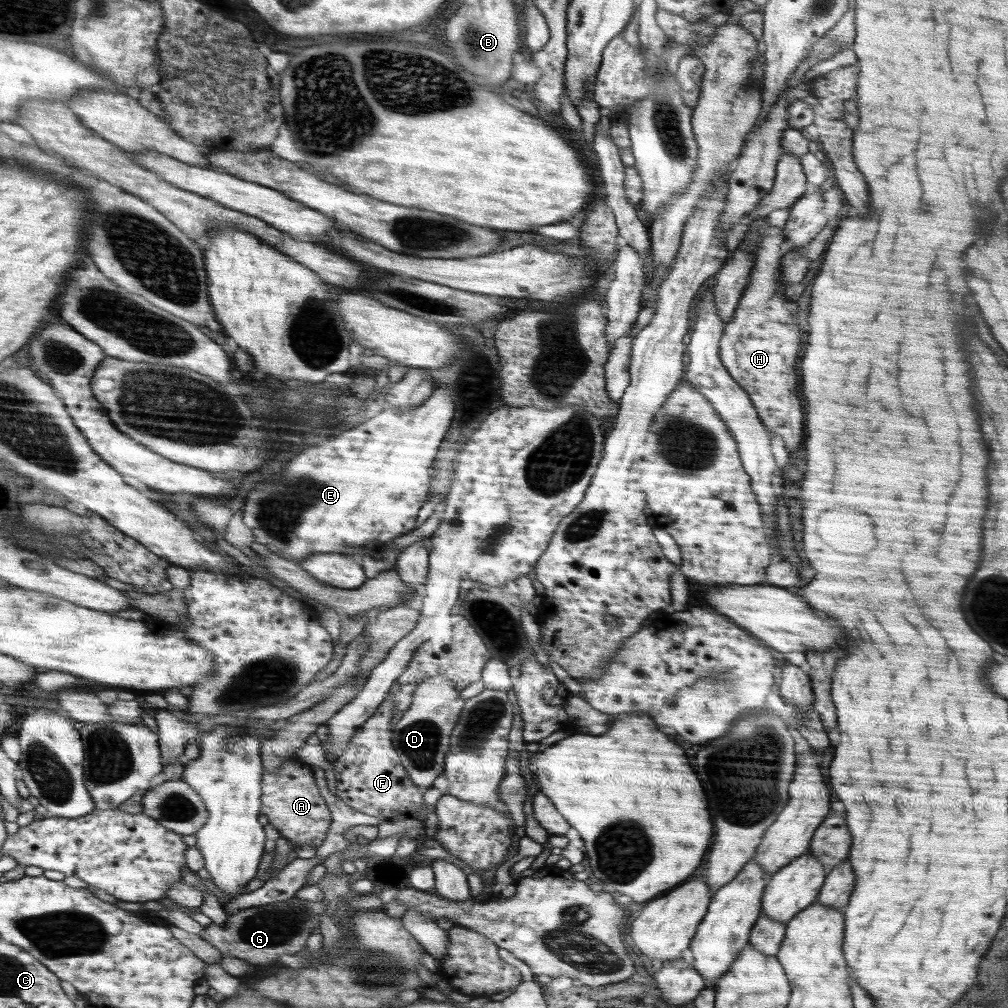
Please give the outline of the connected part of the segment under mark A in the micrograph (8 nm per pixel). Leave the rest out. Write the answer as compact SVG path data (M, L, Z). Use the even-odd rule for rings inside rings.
M292 758L284 761L276 771L263 769L260 802L260 814L266 816L269 824L294 847L317 847L324 842L330 830L331 813L320 794L312 766L299 758Z

